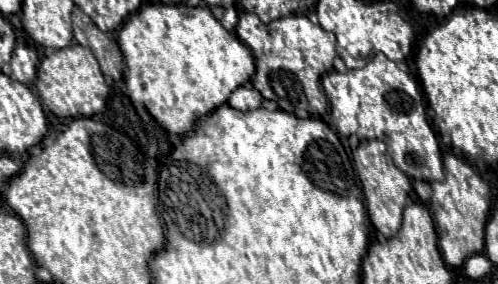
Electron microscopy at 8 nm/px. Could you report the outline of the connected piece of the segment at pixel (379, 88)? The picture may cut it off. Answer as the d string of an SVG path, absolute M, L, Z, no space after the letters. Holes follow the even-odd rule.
M377 53L363 69L353 69L347 73L327 73L323 77L323 89L331 103L331 115L337 121L337 131L343 137L357 135L359 139L381 139L385 137L387 153L395 165L405 171L411 179L421 179L427 183L443 181L443 163L439 163L441 151L433 129L427 123L423 91L415 77L401 71L383 53ZM413 99L413 107L411 107ZM413 111L413 125L411 125ZM375 117L381 117L375 125Z

